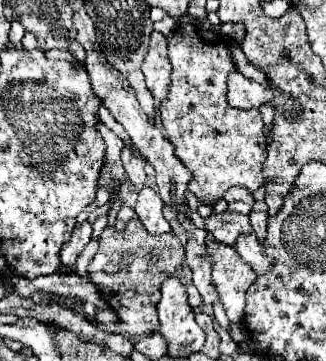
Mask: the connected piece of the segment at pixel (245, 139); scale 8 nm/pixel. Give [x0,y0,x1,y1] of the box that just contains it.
[160,23,264,203]

